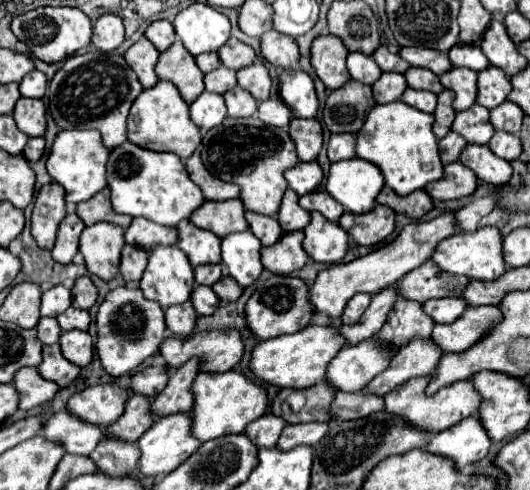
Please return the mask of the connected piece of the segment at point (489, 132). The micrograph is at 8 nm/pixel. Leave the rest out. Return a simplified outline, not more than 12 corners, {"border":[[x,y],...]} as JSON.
{"border":[[488,109],[456,113],[452,131],[486,145],[494,135]]}

